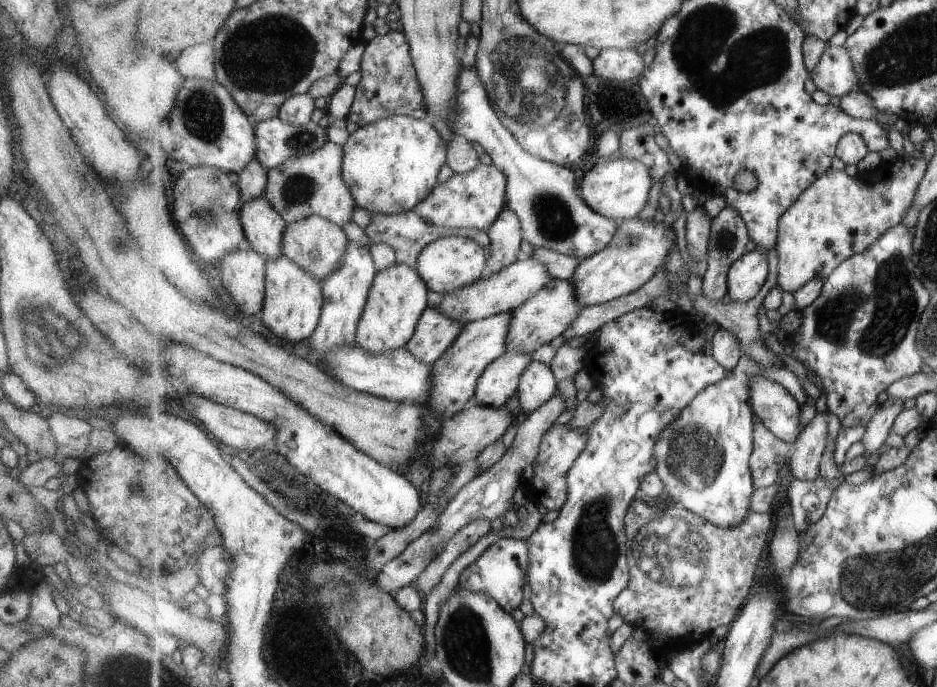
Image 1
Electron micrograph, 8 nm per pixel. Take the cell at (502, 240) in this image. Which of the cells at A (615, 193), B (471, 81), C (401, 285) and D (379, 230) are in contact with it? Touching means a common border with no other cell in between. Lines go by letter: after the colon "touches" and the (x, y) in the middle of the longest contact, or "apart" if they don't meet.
A: apart
B: touches (518, 217)
C: apart
D: touches (492, 247)

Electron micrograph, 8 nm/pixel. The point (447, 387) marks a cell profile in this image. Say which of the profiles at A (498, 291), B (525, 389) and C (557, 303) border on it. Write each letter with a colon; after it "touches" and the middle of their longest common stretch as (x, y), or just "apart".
A: touches (488, 317)
B: apart
C: touches (507, 331)

